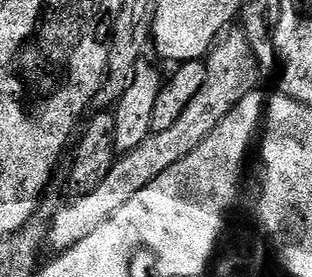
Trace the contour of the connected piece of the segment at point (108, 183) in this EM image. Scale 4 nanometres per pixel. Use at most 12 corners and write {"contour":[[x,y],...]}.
{"contour":[[240,30],[208,53],[174,126],[117,158],[98,190],[57,207],[47,247],[94,234],[138,190],[198,150],[257,91]]}

